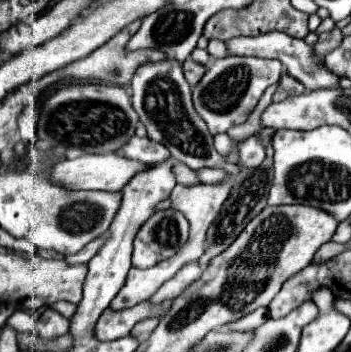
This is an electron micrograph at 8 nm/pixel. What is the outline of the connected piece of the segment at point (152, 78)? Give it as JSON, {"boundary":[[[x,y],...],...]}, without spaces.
{"boundary":[[[165,60],[165,62],[147,62],[135,72],[133,82],[133,108],[139,114],[141,122],[147,128],[147,134],[161,142],[175,160],[185,162],[191,170],[199,170],[203,166],[209,168],[223,168],[225,172],[237,174],[239,168],[235,164],[229,164],[213,146],[213,134],[209,132],[207,124],[199,118],[195,112],[193,100],[191,100],[191,86],[187,84],[181,64],[177,60]]]}

